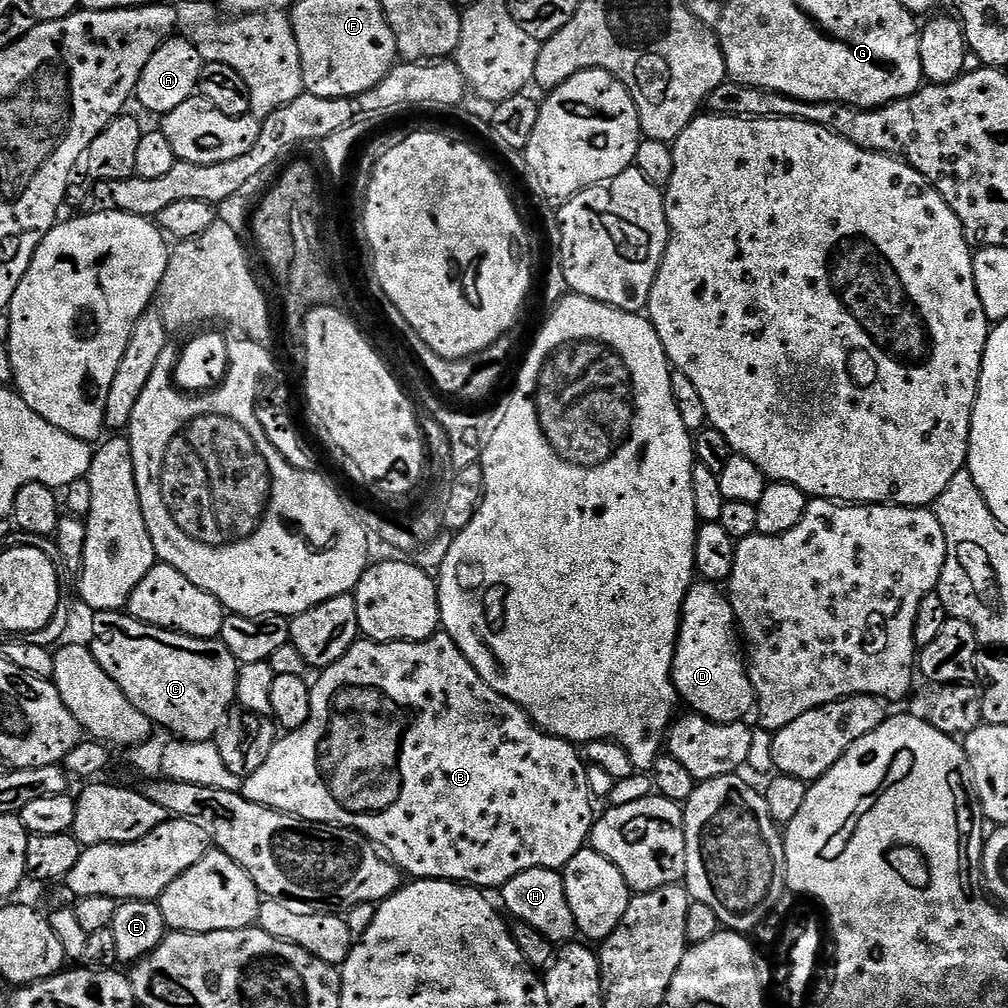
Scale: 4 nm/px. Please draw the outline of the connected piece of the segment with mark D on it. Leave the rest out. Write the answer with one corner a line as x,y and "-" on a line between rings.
696,582
686,594
672,663
672,682
679,699
683,703
685,700
693,713
719,724
743,721
744,715
753,711
752,679
748,676
736,615
727,595
717,585

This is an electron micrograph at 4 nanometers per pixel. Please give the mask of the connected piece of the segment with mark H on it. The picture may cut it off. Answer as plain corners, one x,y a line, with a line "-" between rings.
555,868
526,870
499,889
498,896
504,899
502,908
513,921
538,930
554,946
563,946
577,939
574,914
570,914
570,902
566,902
566,886
563,875

